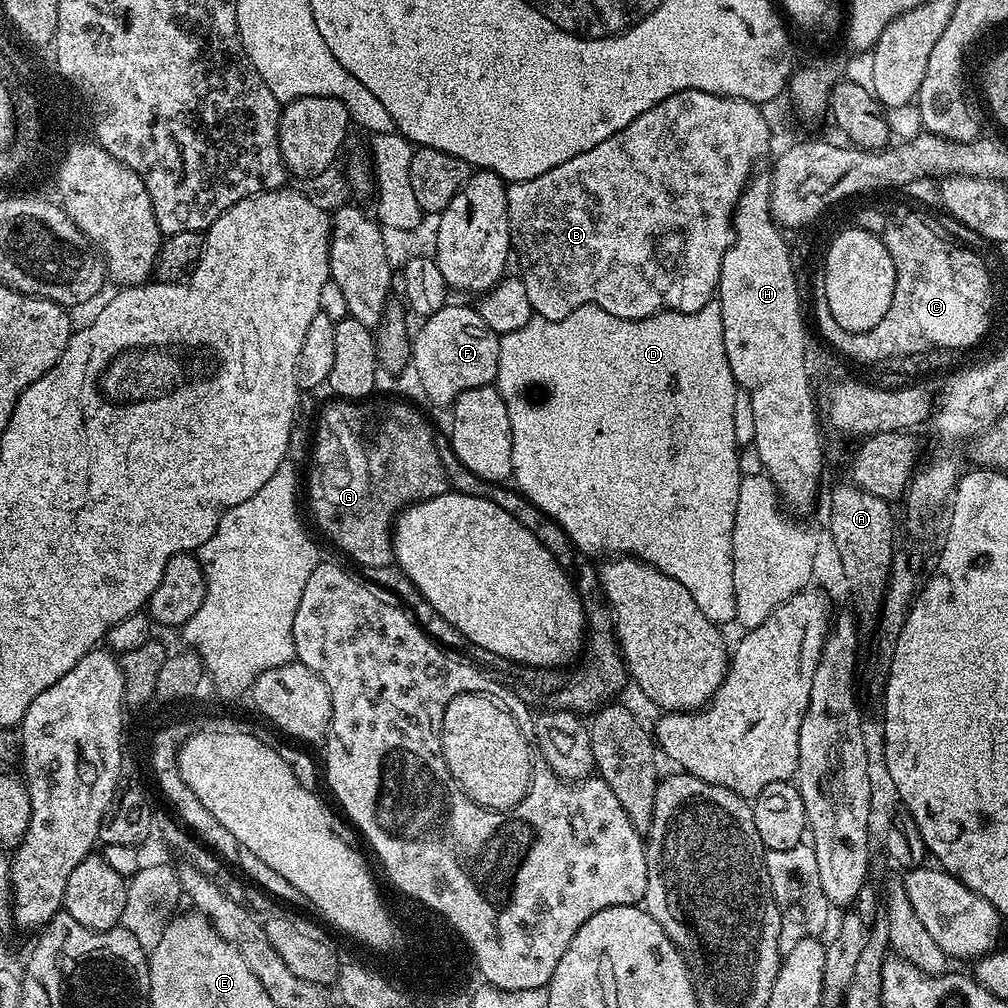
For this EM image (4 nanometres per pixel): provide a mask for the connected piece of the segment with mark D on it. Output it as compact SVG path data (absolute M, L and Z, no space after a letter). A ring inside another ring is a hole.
M713 302L713 303L711 303L711 304L707 304L707 305L706 305L706 306L702 306L702 310L698 310L698 311L697 311L697 312L658 312L658 313L656 313L656 315L654 315L654 316L651 316L651 317L650 317L650 318L642 318L642 319L641 319L641 320L631 320L631 319L630 319L630 318L618 318L618 317L617 317L617 316L615 316L615 315L614 315L614 314L610 314L610 313L609 313L609 312L607 312L607 311L606 311L606 310L602 310L602 309L601 309L601 308L600 308L600 307L598 307L598 306L597 306L597 304L584 304L584 305L583 305L583 306L581 306L581 307L580 307L580 308L579 308L579 309L578 309L578 310L574 310L574 311L573 311L573 312L572 312L572 313L571 313L571 314L570 314L570 315L569 315L569 316L567 316L567 317L566 317L566 318L562 318L562 319L561 319L561 320L541 320L541 319L539 319L539 318L533 318L533 319L530 319L530 320L528 320L528 321L527 321L527 322L526 322L526 326L522 326L522 327L521 327L521 328L519 328L519 329L518 329L518 330L514 330L514 331L513 331L513 332L505 332L505 333L503 333L503 335L501 335L501 336L500 336L500 349L499 349L499 350L498 350L498 374L497 374L497 375L496 375L496 378L495 378L495 381L494 381L494 387L496 387L496 389L498 389L498 390L499 390L499 392L500 392L500 397L501 397L501 398L502 398L502 402L506 402L506 410L507 410L507 411L508 411L508 413L509 413L509 414L510 414L510 430L511 430L511 431L512 431L512 475L511 475L511 479L512 479L512 480L513 480L513 481L514 481L514 484L515 484L515 487L516 487L516 488L517 488L517 489L519 489L519 491L520 491L520 492L521 492L521 493L522 493L522 496L523 496L523 499L524 499L524 500L525 500L525 501L527 501L527 503L528 503L528 500L529 500L529 502L530 502L530 503L532 503L532 504L533 504L533 506L534 506L534 507L536 507L536 508L541 508L541 510L542 510L542 511L544 511L544 512L545 512L545 514L546 514L546 515L548 515L548 516L549 516L549 518L550 518L550 519L552 519L552 520L553 520L553 522L554 522L554 523L556 523L556 524L557 524L557 526L558 526L558 527L560 527L560 528L561 528L561 530L562 530L562 531L564 531L564 532L565 532L565 534L566 534L566 535L568 535L568 536L569 536L569 538L570 538L570 539L572 539L572 540L573 540L573 542L574 542L574 543L576 543L576 544L577 544L577 546L578 546L578 547L580 547L580 548L581 548L581 550L582 550L582 551L584 551L584 552L581 552L581 553L584 553L584 554L592 554L592 553L588 553L588 552L608 552L608 553L604 553L604 554L619 554L619 555L621 555L621 556L634 556L634 557L636 557L636 559L637 559L637 560L643 560L643 561L644 561L644 563L646 563L646 564L649 564L649 565L650 565L650 566L654 566L654 567L655 567L655 568L657 568L657 569L658 569L658 570L660 570L660 571L661 571L661 572L662 572L662 574L670 574L670 578L674 578L674 582L682 582L682 586L686 586L686 590L690 590L690 595L691 595L691 596L693 596L693 597L694 597L694 602L698 602L698 610L702 610L702 614L706 614L706 618L710 618L710 619L711 619L711 620L712 620L712 621L714 621L714 623L715 623L715 624L717 624L717 625L718 625L718 626L725 626L725 625L724 625L724 624L728 624L728 623L729 623L729 624L730 624L730 625L731 625L731 624L732 624L732 623L733 623L733 621L735 621L735 619L736 619L736 603L735 603L735 602L734 602L734 558L733 558L733 557L732 557L732 539L733 539L733 538L734 538L734 510L738 510L738 486L739 486L739 485L740 485L740 477L741 477L741 475L742 475L742 469L740 469L740 456L739 456L739 454L738 454L738 453L736 453L736 392L737 392L737 393L738 393L738 385L737 385L737 383L736 383L736 379L735 379L735 378L734 378L734 374L733 374L733 373L732 373L732 371L731 371L731 370L730 370L730 362L729 362L729 361L728 361L728 359L727 359L727 358L726 358L726 342L725 342L725 341L724 341L724 339L723 339L723 338L722 338L722 310L721 310L721 309L720 309L720 306L719 306L719 303L716 303L716 302Z

